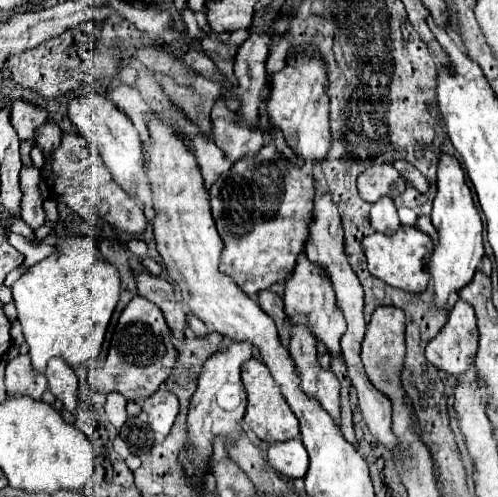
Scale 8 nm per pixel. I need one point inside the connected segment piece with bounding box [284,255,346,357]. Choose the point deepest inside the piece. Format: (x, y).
(309, 300)

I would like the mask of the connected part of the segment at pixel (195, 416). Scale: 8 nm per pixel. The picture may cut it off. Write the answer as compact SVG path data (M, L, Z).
M234 341L226 347L226 353L216 351L214 355L210 355L210 359L202 367L202 373L198 379L198 389L190 401L190 411L188 411L190 449L184 449L180 455L184 469L194 479L196 479L198 469L208 467L214 437L226 435L226 437L236 439L242 433L242 427L238 421L244 417L246 391L242 389L242 381L240 381L240 365L246 363L248 359L252 359L252 343Z

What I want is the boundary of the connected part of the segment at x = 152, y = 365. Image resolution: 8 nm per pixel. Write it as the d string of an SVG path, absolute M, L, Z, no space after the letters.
M136 295L120 315L104 365L94 367L90 371L88 383L98 393L118 391L130 401L144 401L166 381L174 365L174 359L176 359L176 349L170 343L168 325L164 321L162 311L152 301Z

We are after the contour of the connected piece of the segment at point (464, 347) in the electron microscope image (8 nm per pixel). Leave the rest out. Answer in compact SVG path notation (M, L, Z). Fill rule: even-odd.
M458 299L456 305L450 309L448 313L448 321L446 325L442 327L442 331L426 345L426 359L440 371L446 371L454 377L460 377L464 375L470 365L474 363L474 355L478 351L478 327L476 327L476 315L474 315L474 309Z

